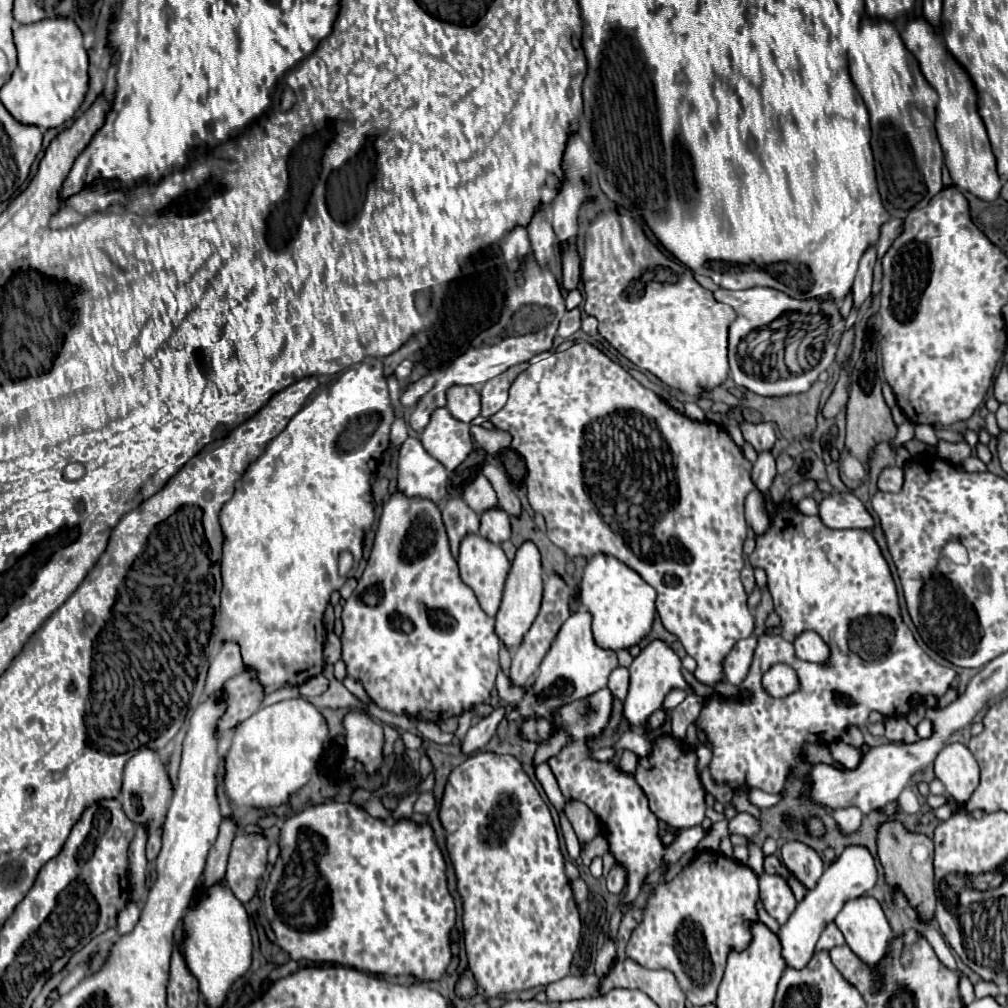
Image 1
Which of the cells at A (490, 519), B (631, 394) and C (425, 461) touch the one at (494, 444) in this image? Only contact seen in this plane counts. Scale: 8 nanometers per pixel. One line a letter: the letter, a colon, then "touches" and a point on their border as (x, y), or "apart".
A: apart
B: touches (508, 432)
C: apart

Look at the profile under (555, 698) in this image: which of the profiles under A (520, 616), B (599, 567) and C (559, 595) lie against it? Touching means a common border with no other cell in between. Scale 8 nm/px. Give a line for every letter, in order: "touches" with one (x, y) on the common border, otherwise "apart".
A: apart
B: touches (592, 633)
C: touches (548, 649)

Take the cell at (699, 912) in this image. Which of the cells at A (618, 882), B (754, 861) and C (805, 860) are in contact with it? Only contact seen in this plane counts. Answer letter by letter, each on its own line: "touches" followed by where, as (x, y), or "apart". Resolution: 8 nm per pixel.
A: apart
B: touches (752, 870)
C: apart

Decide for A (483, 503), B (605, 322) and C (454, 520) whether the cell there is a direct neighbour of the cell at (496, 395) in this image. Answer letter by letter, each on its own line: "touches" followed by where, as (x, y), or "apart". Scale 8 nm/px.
A: apart
B: apart
C: apart

